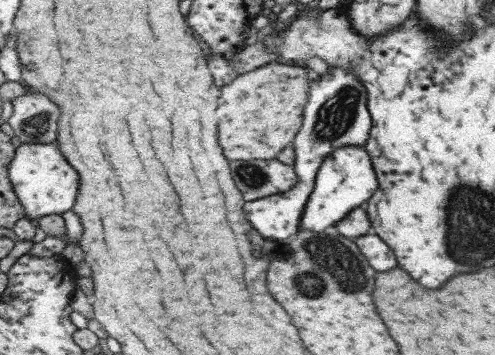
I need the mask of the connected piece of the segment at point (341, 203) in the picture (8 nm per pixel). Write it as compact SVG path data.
M340 147L332 151L317 176L317 185L302 216L301 230L325 233L347 215L365 207L378 190L379 180L373 167L373 156L365 147Z

